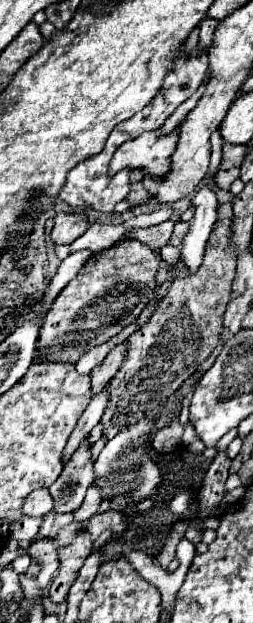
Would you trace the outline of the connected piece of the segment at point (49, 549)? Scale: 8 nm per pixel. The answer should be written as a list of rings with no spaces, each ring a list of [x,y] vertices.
[[[36,538],[30,542],[28,550],[30,550],[30,558],[34,562],[38,562],[38,566],[40,566],[40,574],[36,576],[36,584],[38,584],[38,590],[42,592],[52,582],[54,572],[60,566],[58,554],[56,554],[56,544],[52,538]]]

